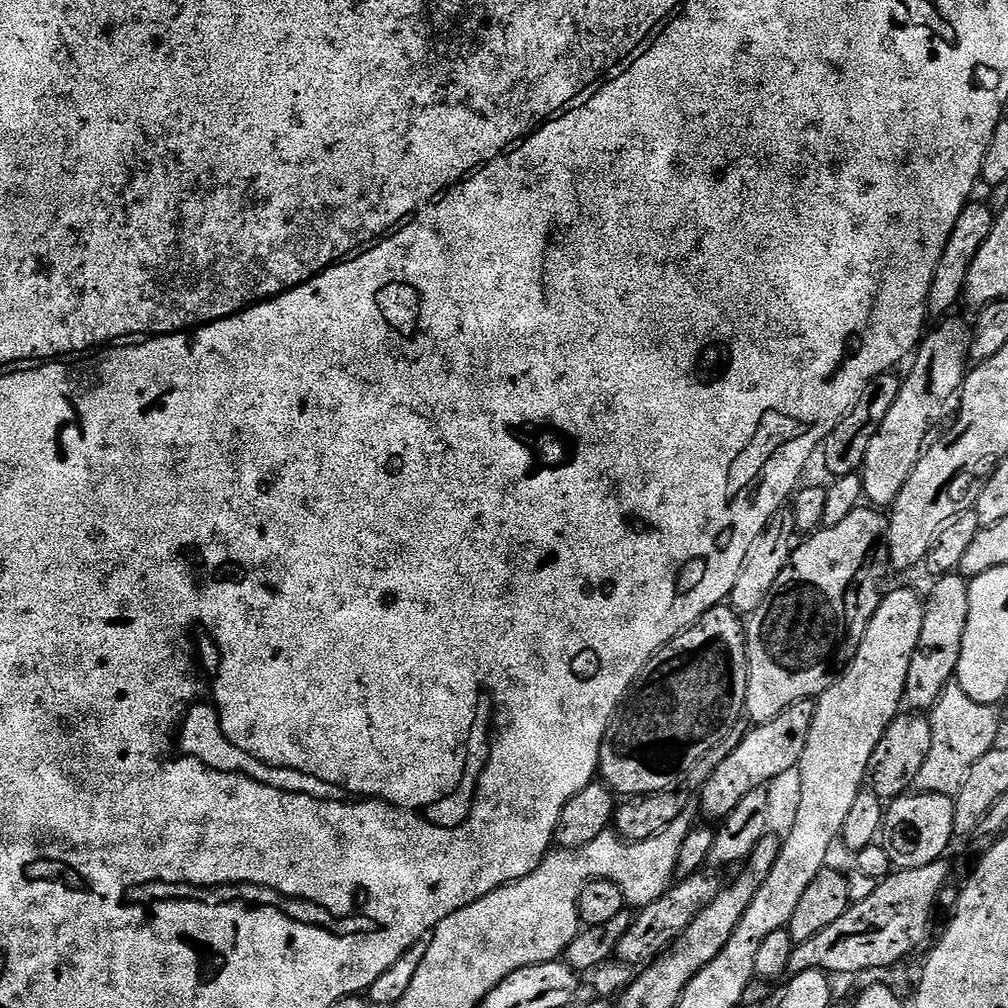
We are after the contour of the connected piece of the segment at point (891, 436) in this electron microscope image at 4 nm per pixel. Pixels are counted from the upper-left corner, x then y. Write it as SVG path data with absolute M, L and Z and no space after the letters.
M941 319L937 323L940 325L933 332L931 329L921 339L914 353L914 359L911 361L911 364L913 363L912 369L909 370L908 377L906 375L903 377L898 398L894 402L894 406L890 406L890 414L886 414L882 426L878 426L878 434L874 434L874 438L870 438L870 450L866 450L862 469L863 499L877 509L891 509L892 503L898 498L898 494L902 494L902 486L906 486L906 478L910 478L914 466L920 461L921 455L929 443L930 437L928 435L931 434L932 427L943 418L948 403L951 400L953 403L954 397L961 391L966 369L970 364L968 348L972 344L972 329L969 321L952 319Z

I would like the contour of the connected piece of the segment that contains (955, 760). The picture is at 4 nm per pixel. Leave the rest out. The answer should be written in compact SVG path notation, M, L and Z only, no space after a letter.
M953 682L944 688L944 694L930 709L928 721L932 727L930 755L918 774L914 785L916 792L937 792L955 797L966 782L966 774L987 752L997 747L996 735L1000 732L1000 716L991 704L974 702Z

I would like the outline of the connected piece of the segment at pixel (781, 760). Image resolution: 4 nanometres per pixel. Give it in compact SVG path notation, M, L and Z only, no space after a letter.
M803 700L782 710L782 714L778 714L778 718L770 722L749 727L742 742L738 742L726 762L722 762L722 766L718 766L718 770L714 770L703 788L699 789L699 811L703 815L705 812L715 822L723 822L732 813L734 806L738 806L738 802L742 802L742 798L750 794L750 790L771 785L771 780L786 775L791 768L793 771L800 763L802 750L806 750L806 738L810 734L815 713L815 703L812 700Z

